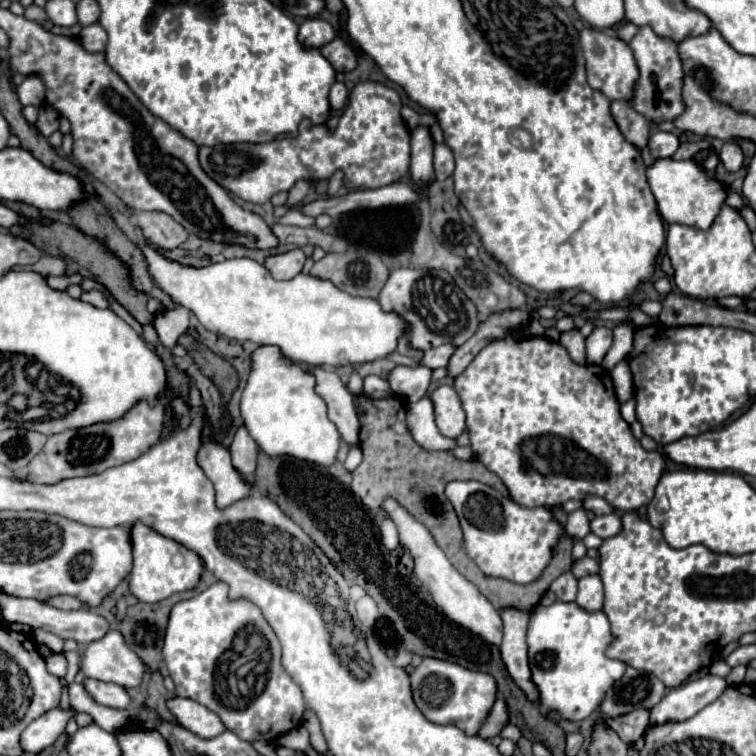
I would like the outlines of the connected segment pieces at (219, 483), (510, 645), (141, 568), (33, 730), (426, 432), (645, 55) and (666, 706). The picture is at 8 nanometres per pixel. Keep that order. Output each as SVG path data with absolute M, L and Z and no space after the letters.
M208 426L204 428L202 436L202 448L198 452L198 464L206 472L206 476L212 480L216 488L216 504L220 508L230 506L232 502L244 498L250 494L248 484L242 480L242 474L232 466L230 450L222 448L210 438Z
M502 610L504 622L504 642L500 646L502 660L518 684L518 688L528 696L528 700L538 702L538 688L532 682L532 672L528 666L528 650L526 650L526 626L528 626L528 612L520 610Z
M136 522L132 526L132 554L134 554L134 568L130 572L130 592L140 602L154 604L176 592L192 590L200 582L200 574L202 574L200 556L184 548L182 544L166 536L160 536L142 522Z
M56 708L56 710L50 710L48 714L40 716L32 724L28 724L28 728L20 736L22 750L38 754L38 752L50 748L54 744L54 740L64 732L70 716L72 716L72 712L64 712L62 708Z
M428 397L407 405L406 422L414 440L426 450L450 450L456 446L454 440L440 434L435 422L434 407Z
M640 26L638 34L632 38L630 48L640 68L640 78L634 90L630 104L650 122L674 120L680 110L684 110L684 102L680 102L680 86L682 86L682 62L676 54L676 42L664 36L658 36L650 26Z
M706 674L696 680L688 680L680 688L672 688L650 714L650 722L682 722L692 718L706 704L714 702L728 688L726 680L714 674Z

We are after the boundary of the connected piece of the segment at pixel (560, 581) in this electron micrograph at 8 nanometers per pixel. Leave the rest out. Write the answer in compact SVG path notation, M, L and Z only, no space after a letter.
M564 572L564 574L560 574L554 582L552 582L552 586L550 586L550 590L558 596L558 600L562 600L562 602L572 602L572 600L576 600L576 578L574 578L574 574L572 572Z

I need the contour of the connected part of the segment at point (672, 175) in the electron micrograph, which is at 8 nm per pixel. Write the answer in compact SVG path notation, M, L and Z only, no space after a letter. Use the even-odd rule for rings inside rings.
M656 158L650 166L646 166L646 180L656 198L658 212L668 224L678 222L678 224L706 230L714 222L714 218L726 198L724 184L710 178L704 170L700 170L696 166L694 160Z

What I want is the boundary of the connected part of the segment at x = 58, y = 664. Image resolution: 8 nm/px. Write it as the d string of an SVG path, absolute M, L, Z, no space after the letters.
M54 654L46 660L46 668L50 674L58 676L58 678L64 678L66 676L66 658L62 654Z

